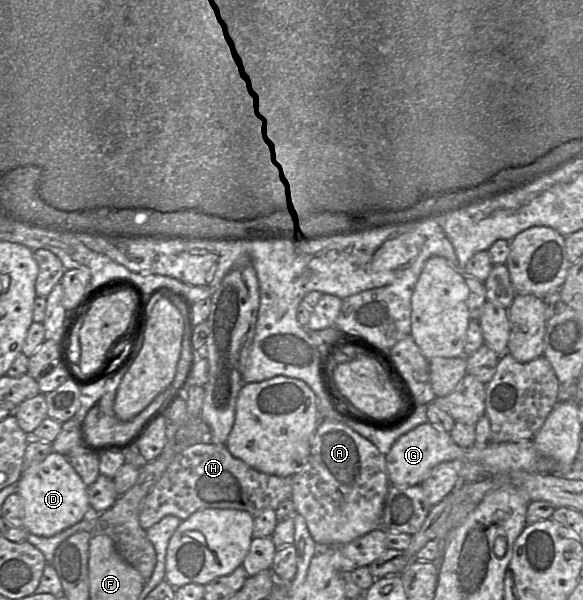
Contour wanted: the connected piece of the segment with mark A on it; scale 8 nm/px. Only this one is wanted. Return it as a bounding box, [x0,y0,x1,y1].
[291,420,390,548]

